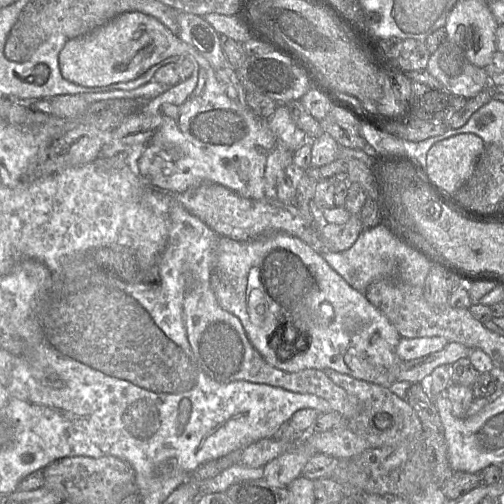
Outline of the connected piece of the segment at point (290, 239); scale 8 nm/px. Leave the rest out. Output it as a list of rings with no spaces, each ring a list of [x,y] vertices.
[[[283,232],[249,241],[221,236],[210,286],[219,305],[240,320],[251,344],[269,365],[289,373],[332,369],[386,387],[397,382],[401,360],[396,347],[401,336],[364,293],[352,288],[326,263],[320,252],[299,238]]]

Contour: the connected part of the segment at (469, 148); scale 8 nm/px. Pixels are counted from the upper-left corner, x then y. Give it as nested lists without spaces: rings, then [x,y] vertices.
[[[458,134],[431,146],[423,167],[434,184],[455,194],[471,177],[484,149],[485,143],[479,136]]]

